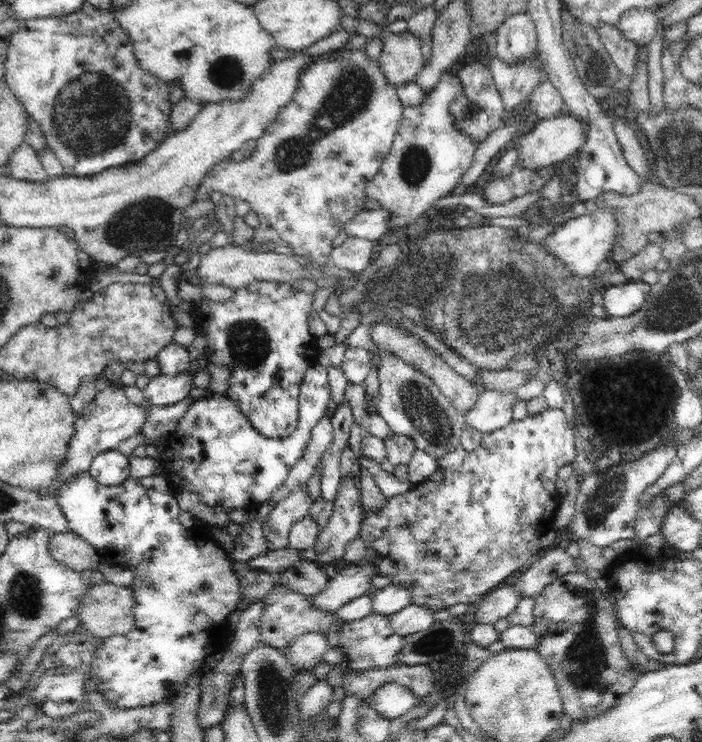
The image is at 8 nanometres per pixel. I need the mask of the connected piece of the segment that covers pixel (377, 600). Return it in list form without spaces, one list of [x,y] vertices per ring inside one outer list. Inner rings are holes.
[[[390,583],[375,592],[372,598],[372,613],[389,617],[410,604],[412,592],[412,587],[406,587],[402,583]]]

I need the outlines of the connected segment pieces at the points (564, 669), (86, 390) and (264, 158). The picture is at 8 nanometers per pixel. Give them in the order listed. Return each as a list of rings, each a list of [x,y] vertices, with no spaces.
[[[574,571],[556,577],[544,587],[535,598],[533,613],[535,619],[530,627],[537,636],[535,648],[556,677],[566,716],[576,723],[609,712],[614,696],[602,694],[608,686],[600,682],[600,672],[609,668],[624,674],[632,669],[618,641],[617,615],[606,593],[600,591],[596,581],[586,573]]]
[[[104,374],[87,379],[76,390],[76,394],[70,397],[72,411],[75,414],[75,432],[68,444],[68,454],[62,466],[56,472],[56,480],[52,486],[46,486],[44,490],[36,493],[50,497],[55,500],[55,494],[60,487],[63,487],[74,475],[89,470],[95,456],[114,450],[122,440],[128,440],[132,435],[138,433],[148,418],[148,409],[142,404],[131,403],[124,393],[123,386],[115,387]]]
[[[336,49],[322,53],[317,59],[307,64],[307,67],[300,73],[299,81],[292,98],[280,108],[280,112],[274,117],[274,120],[265,126],[264,134],[256,141],[255,151],[252,156],[245,160],[234,162],[226,159],[218,164],[215,164],[204,175],[202,182],[197,188],[193,200],[208,200],[211,192],[220,192],[223,195],[231,196],[234,199],[245,200],[251,206],[251,210],[258,213],[259,227],[256,229],[256,234],[251,238],[256,247],[266,245],[267,243],[284,243],[294,251],[294,255],[300,258],[312,259],[320,265],[330,263],[331,251],[333,250],[333,241],[338,234],[346,227],[346,222],[358,214],[358,212],[366,209],[366,184],[378,174],[380,164],[384,157],[390,152],[391,146],[396,136],[396,130],[400,126],[402,120],[402,110],[404,105],[400,101],[397,88],[388,83],[388,79],[384,76],[384,71],[380,69],[378,60],[368,57],[364,49]]]

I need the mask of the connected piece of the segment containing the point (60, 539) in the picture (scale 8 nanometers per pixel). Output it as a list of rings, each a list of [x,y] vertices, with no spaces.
[[[70,530],[52,534],[48,549],[52,557],[60,561],[60,564],[76,572],[96,571],[98,565],[102,563],[98,549]]]

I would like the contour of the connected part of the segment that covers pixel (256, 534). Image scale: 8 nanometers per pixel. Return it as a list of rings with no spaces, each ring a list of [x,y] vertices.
[[[273,500],[261,503],[258,510],[249,511],[247,522],[234,540],[234,552],[230,557],[239,562],[248,562],[252,557],[265,554],[270,543],[263,532],[263,522],[275,508]]]

